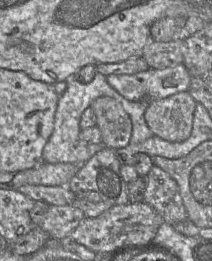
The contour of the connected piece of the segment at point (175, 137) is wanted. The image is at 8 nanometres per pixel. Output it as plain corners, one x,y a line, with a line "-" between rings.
188,91
149,100
145,120
153,136
169,142
188,139
193,128
196,104

